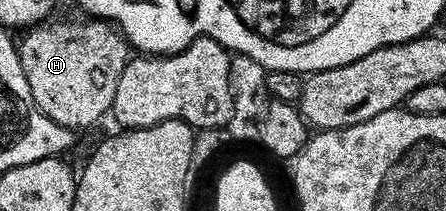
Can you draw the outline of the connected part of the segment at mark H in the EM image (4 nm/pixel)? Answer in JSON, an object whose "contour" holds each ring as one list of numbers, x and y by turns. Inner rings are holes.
{"contour":[[95,18,84,20,56,20,41,22,25,31,18,40,24,81,30,85,30,94,46,118,73,130,88,128,107,117,112,110,114,90,118,90,118,78,130,59,130,45,109,21]]}

